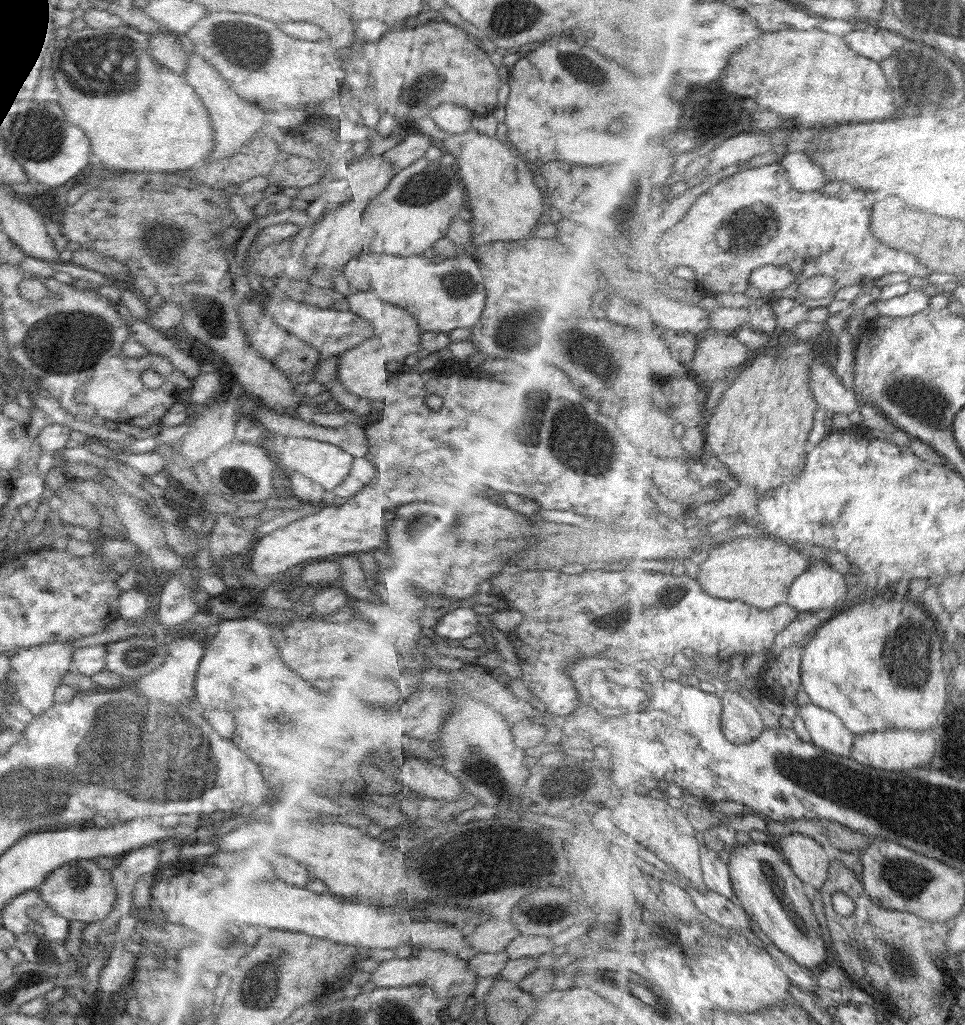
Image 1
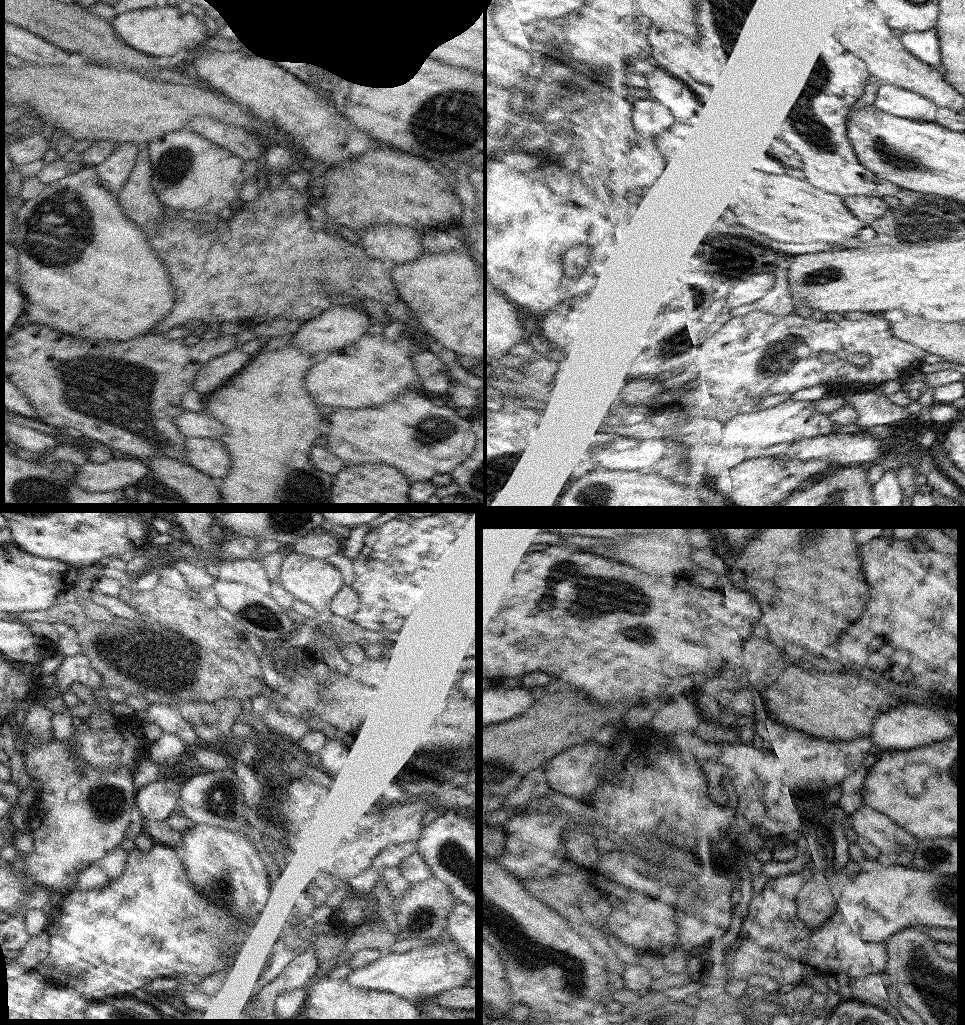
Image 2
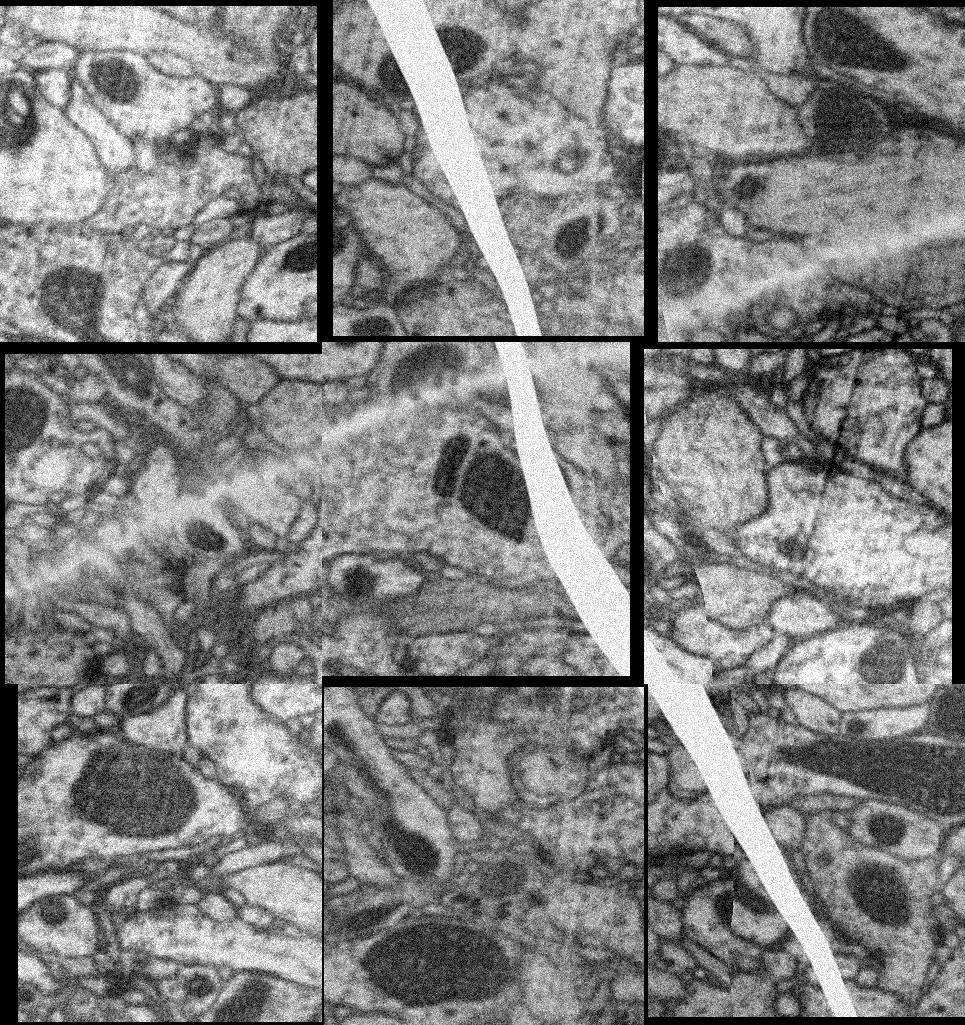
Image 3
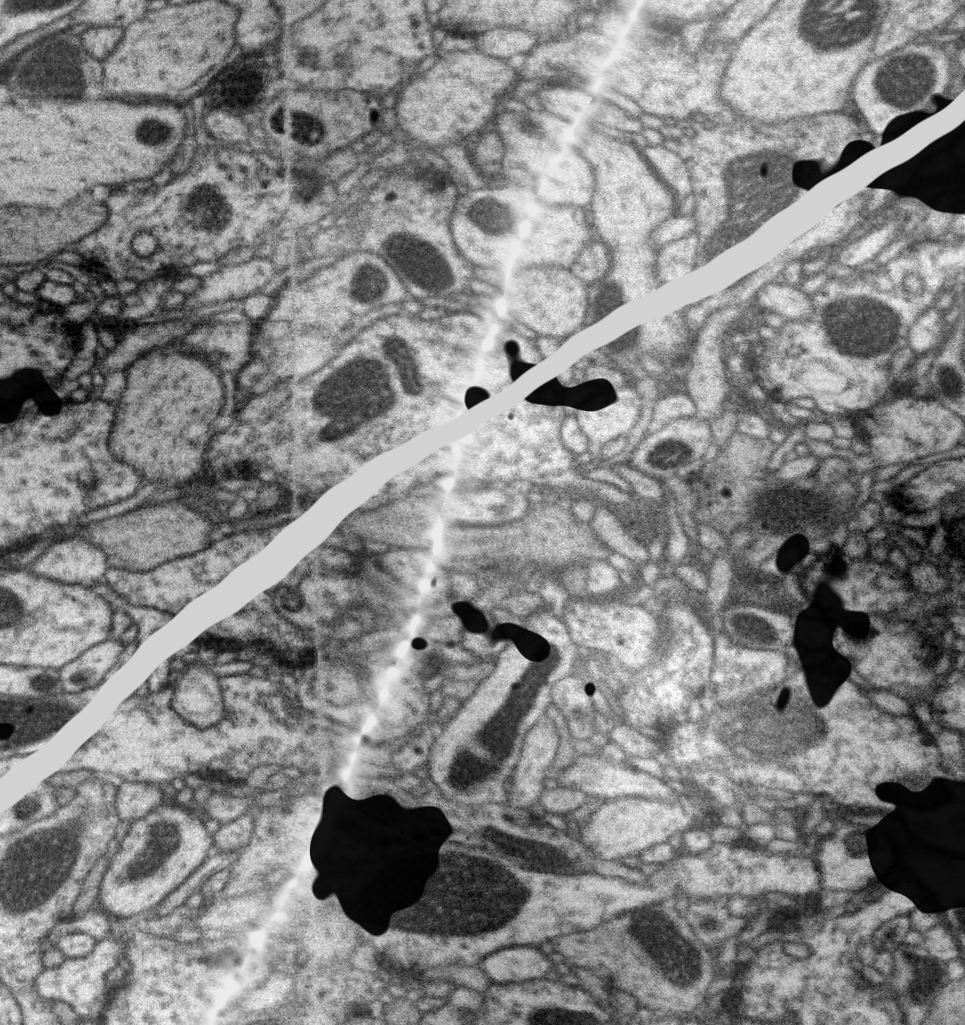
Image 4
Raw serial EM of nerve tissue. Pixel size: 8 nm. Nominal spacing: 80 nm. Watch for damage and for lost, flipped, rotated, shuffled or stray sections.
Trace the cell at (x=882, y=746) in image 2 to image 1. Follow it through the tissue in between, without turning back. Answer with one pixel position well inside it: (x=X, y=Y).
(x=816, y=588)

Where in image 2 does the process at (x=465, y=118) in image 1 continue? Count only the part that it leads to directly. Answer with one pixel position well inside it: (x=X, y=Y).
(x=396, y=245)

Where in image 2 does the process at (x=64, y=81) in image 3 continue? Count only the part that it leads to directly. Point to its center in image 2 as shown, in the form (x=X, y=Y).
(x=116, y=168)

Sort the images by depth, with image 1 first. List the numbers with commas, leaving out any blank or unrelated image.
1, 3, 4, 2

